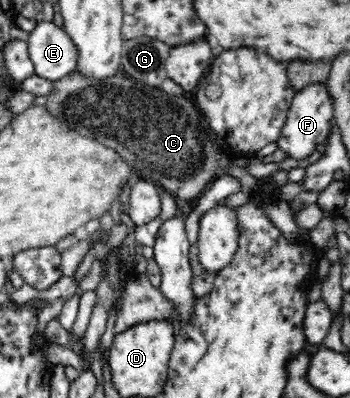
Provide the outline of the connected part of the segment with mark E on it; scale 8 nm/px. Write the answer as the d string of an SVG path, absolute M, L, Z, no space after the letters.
M50 21L36 24L25 41L28 56L34 64L34 73L53 83L73 74L78 50L70 36Z

